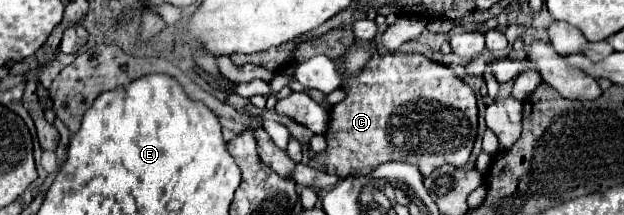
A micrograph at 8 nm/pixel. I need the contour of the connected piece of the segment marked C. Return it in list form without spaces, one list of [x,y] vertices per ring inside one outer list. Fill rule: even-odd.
[[[355,41],[353,47],[367,47],[371,57],[357,75],[343,79],[341,89],[345,91],[345,99],[329,111],[329,126],[324,135],[327,147],[316,154],[315,160],[328,173],[339,175],[341,179],[349,175],[367,175],[387,161],[415,165],[423,177],[429,177],[445,163],[463,167],[477,137],[477,101],[473,89],[459,81],[449,67],[419,53],[379,53],[373,41]]]

